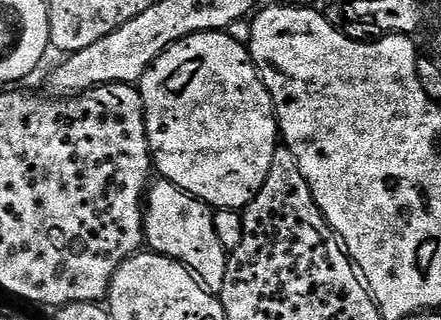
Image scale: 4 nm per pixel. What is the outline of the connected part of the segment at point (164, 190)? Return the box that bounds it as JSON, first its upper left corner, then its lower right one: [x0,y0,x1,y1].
[144,181,228,293]

